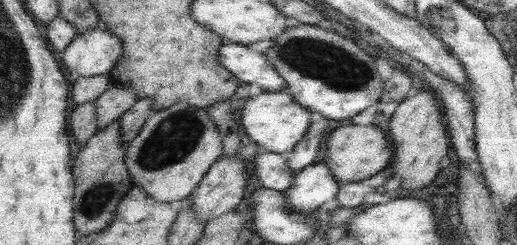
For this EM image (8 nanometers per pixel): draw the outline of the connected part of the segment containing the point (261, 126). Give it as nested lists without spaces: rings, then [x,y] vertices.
[[[286,90],[262,92],[244,102],[244,106],[240,108],[238,124],[240,123],[246,136],[257,146],[258,152],[286,155],[304,137],[311,113],[296,103]]]

